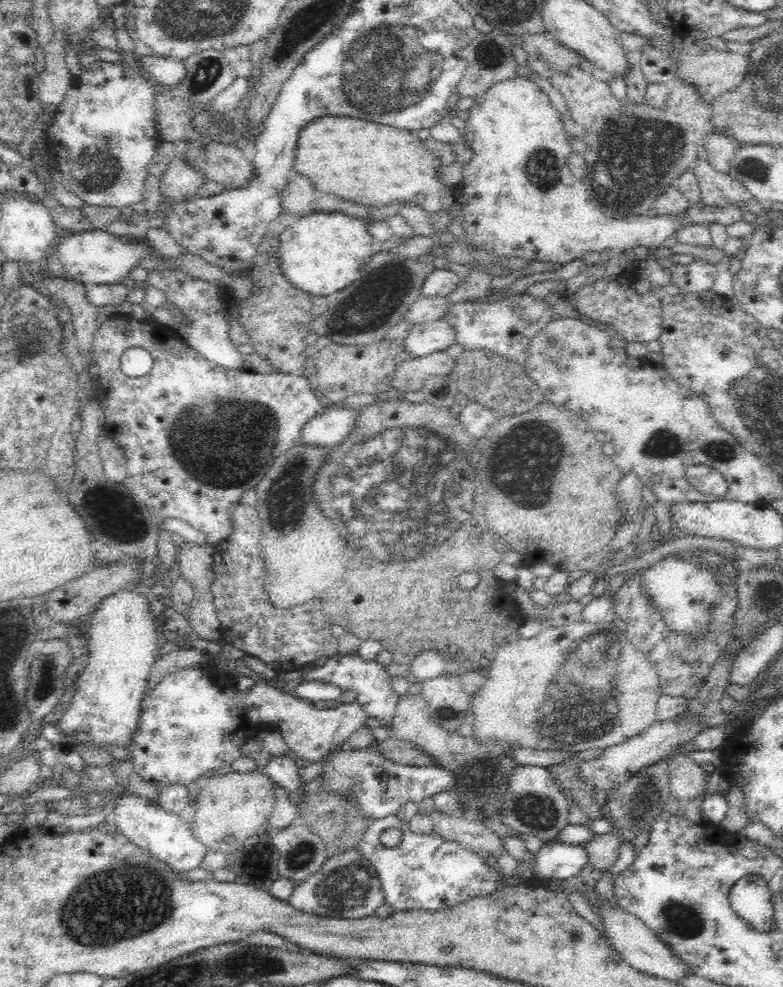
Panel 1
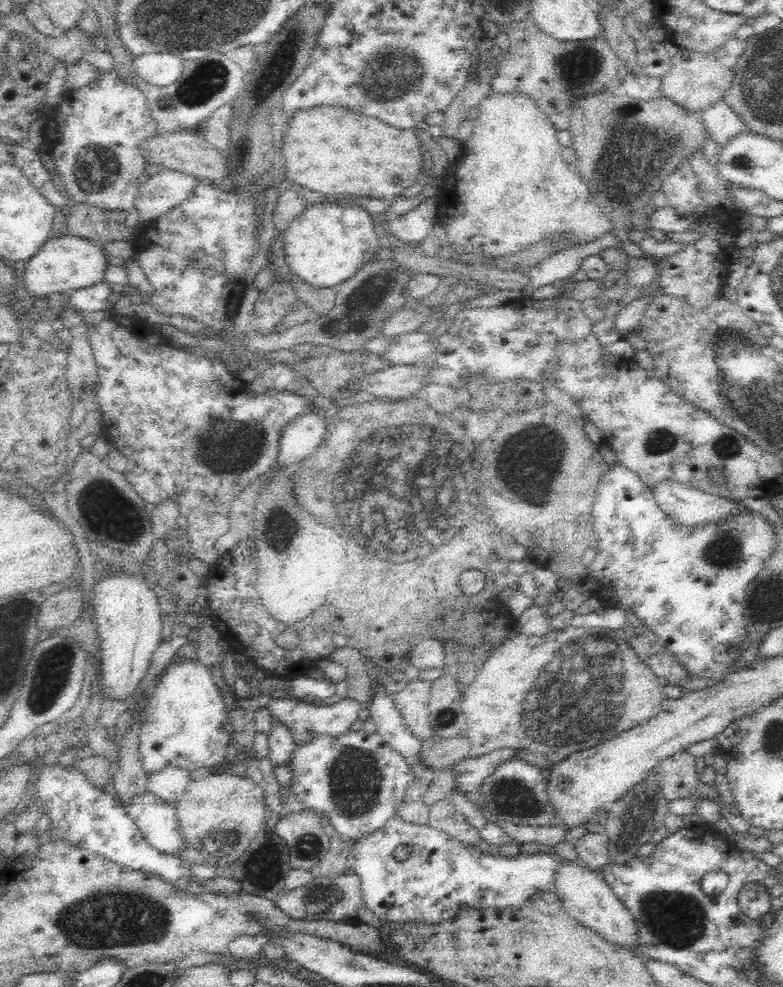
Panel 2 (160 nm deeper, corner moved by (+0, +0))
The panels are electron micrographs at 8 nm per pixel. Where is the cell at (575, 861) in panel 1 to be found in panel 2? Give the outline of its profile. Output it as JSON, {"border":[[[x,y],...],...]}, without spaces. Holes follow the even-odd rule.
{"border":[[[394,816],[374,834],[366,836],[350,849],[346,870],[360,881],[362,903],[378,919],[391,924],[436,925],[453,921],[461,909],[523,909],[534,895],[551,889],[554,872],[561,858],[552,854],[519,853],[516,856],[490,855],[478,848],[464,845],[444,832],[427,824],[408,823]],[[399,845],[412,845],[412,853],[405,861],[398,861],[392,854]]]}

